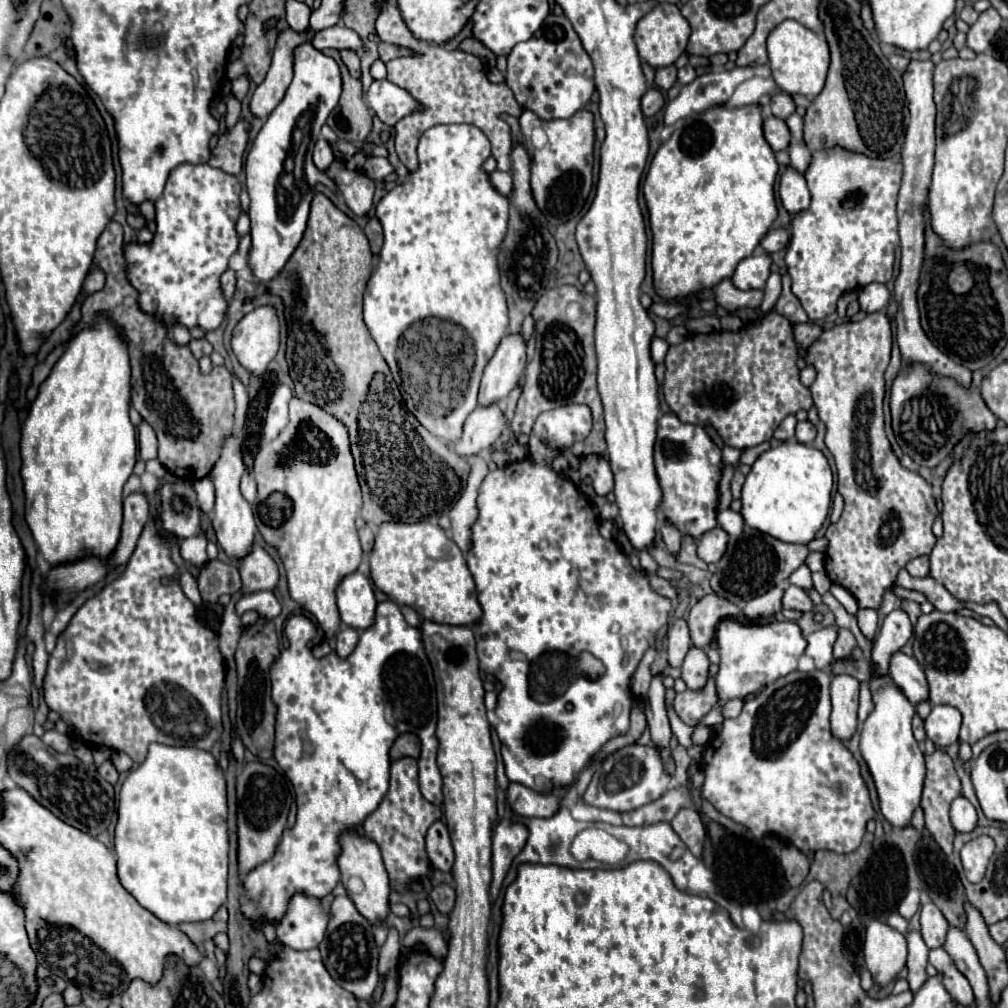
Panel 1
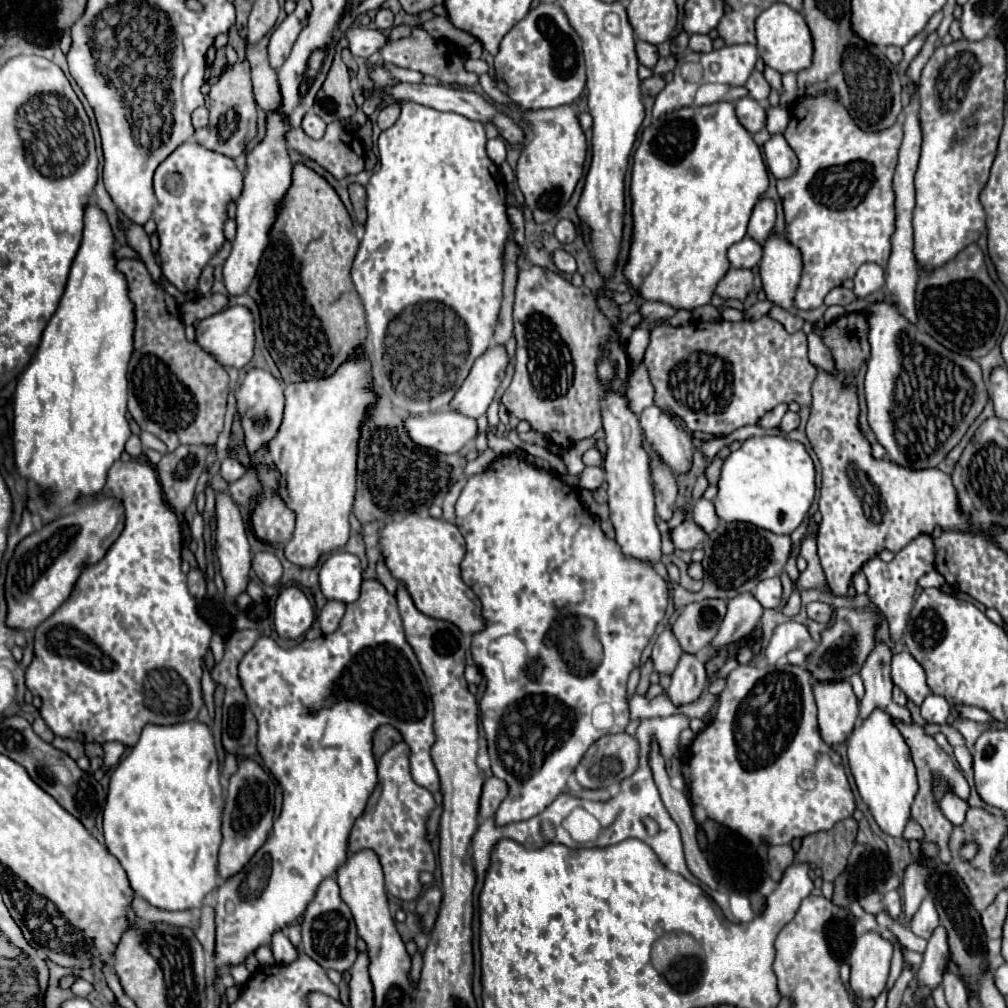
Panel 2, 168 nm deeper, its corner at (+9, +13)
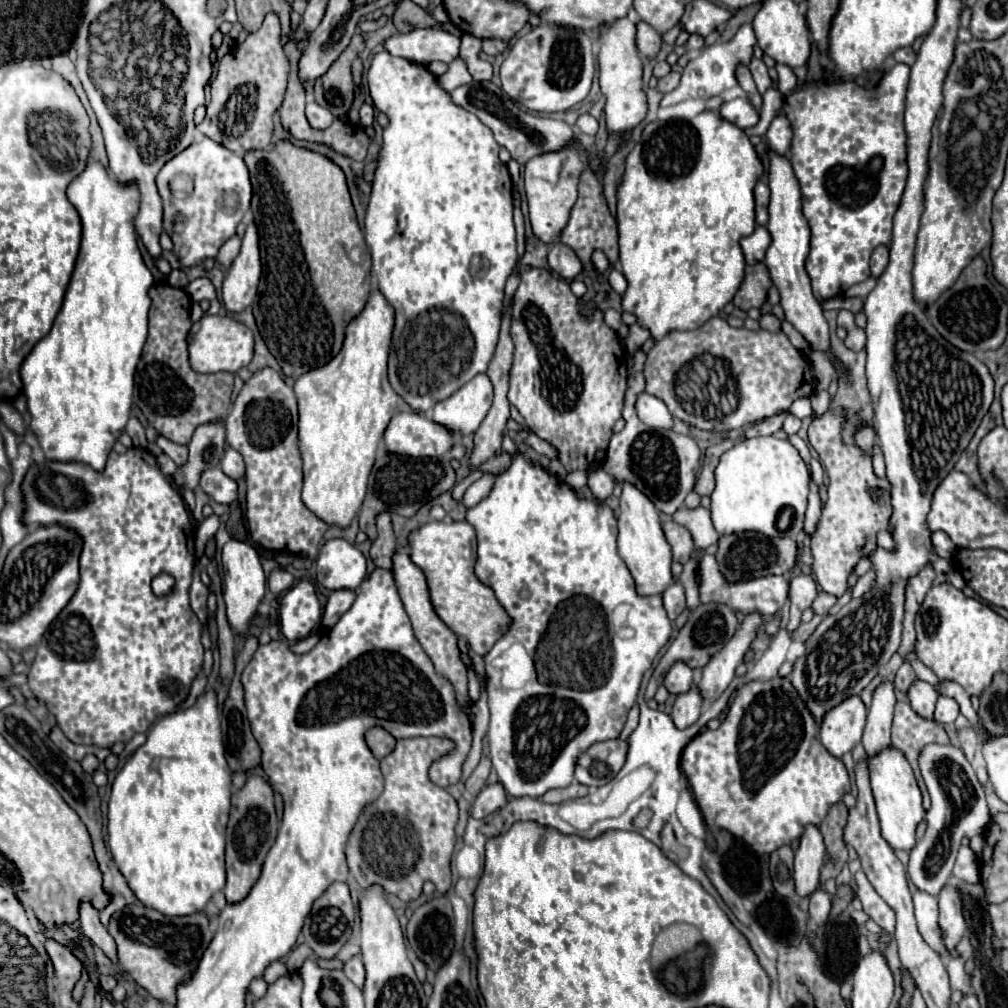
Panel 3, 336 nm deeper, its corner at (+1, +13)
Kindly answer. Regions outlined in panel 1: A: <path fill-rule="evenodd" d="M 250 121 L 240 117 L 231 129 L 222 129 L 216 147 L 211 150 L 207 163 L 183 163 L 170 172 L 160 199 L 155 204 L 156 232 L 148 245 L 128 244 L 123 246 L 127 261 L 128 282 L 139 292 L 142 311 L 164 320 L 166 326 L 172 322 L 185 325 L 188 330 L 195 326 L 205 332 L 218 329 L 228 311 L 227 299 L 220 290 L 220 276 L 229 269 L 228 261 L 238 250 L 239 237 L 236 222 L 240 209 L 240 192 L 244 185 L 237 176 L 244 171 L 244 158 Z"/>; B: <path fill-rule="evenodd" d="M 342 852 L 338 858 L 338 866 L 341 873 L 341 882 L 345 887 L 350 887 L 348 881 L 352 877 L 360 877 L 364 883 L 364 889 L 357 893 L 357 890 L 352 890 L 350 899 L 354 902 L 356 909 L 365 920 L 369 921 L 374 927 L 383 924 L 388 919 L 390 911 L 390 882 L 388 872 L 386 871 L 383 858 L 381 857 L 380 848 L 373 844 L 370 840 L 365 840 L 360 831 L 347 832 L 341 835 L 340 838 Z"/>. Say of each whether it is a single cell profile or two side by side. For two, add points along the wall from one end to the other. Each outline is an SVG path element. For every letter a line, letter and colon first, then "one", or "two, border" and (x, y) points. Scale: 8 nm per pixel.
A: two, border (207, 163), (222, 169), (236, 176)
B: one

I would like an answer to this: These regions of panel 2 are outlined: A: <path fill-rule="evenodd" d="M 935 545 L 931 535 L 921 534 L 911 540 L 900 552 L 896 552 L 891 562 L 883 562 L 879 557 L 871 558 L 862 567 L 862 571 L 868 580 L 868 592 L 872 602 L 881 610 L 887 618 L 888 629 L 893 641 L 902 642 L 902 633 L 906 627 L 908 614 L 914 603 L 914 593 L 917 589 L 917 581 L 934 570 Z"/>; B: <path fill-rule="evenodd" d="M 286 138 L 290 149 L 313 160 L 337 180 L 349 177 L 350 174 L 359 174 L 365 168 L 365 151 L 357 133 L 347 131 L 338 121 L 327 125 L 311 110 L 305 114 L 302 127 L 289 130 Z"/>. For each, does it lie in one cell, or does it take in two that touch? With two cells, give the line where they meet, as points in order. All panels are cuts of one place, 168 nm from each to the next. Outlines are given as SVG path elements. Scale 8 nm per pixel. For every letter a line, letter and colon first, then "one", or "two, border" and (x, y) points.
A: one
B: two, border (327, 125), (324, 133), (318, 139), (308, 135), (302, 127)

